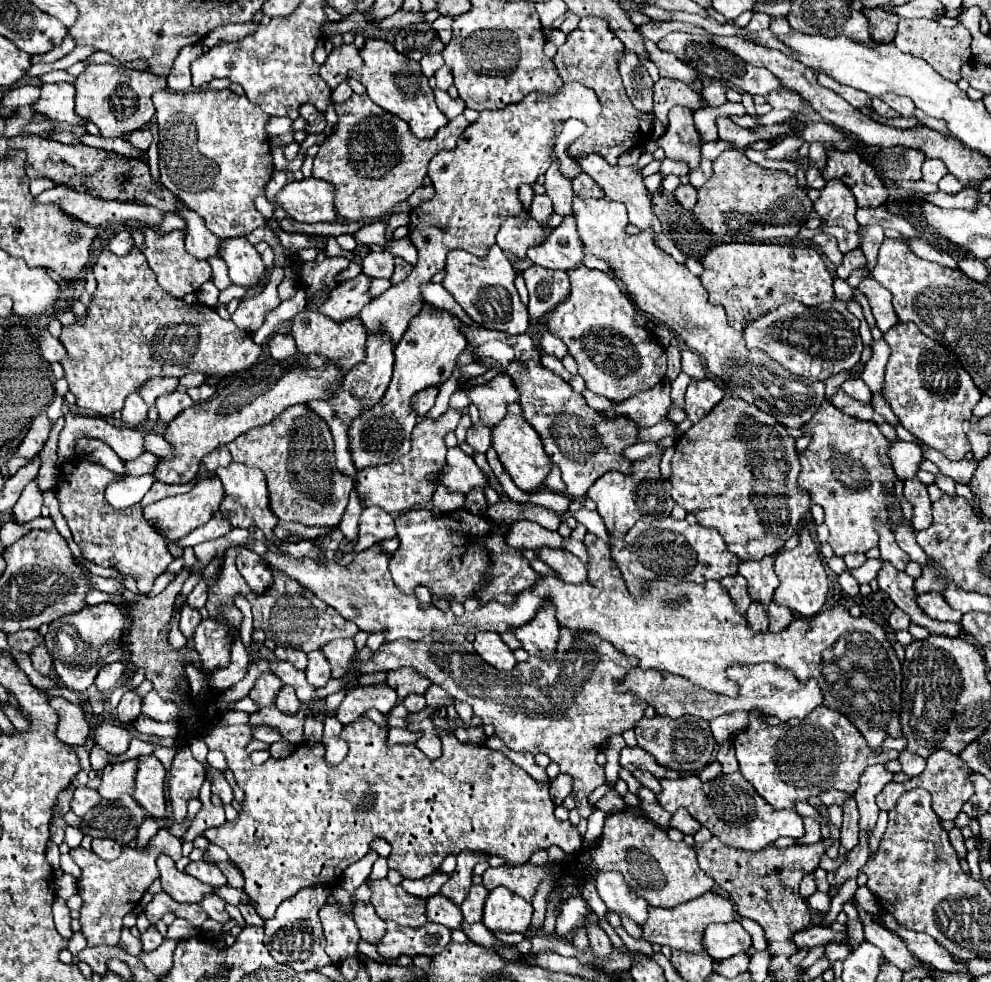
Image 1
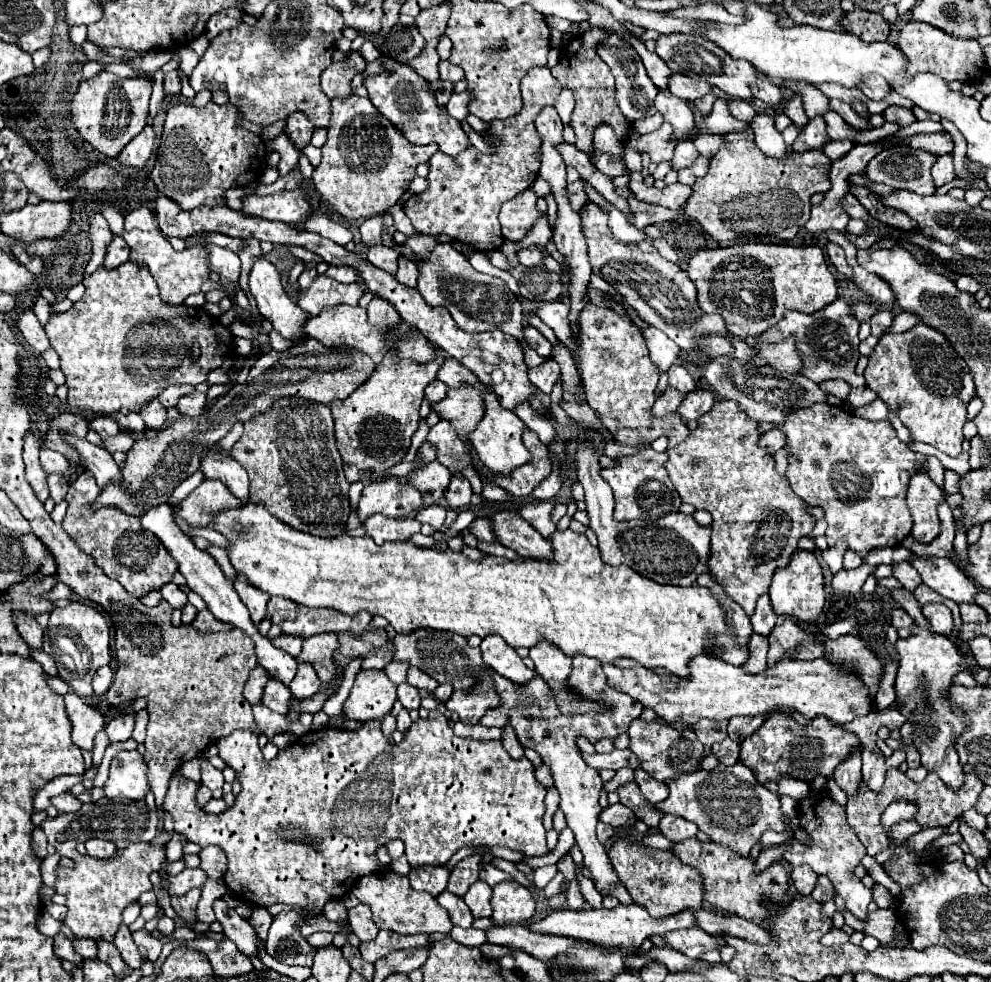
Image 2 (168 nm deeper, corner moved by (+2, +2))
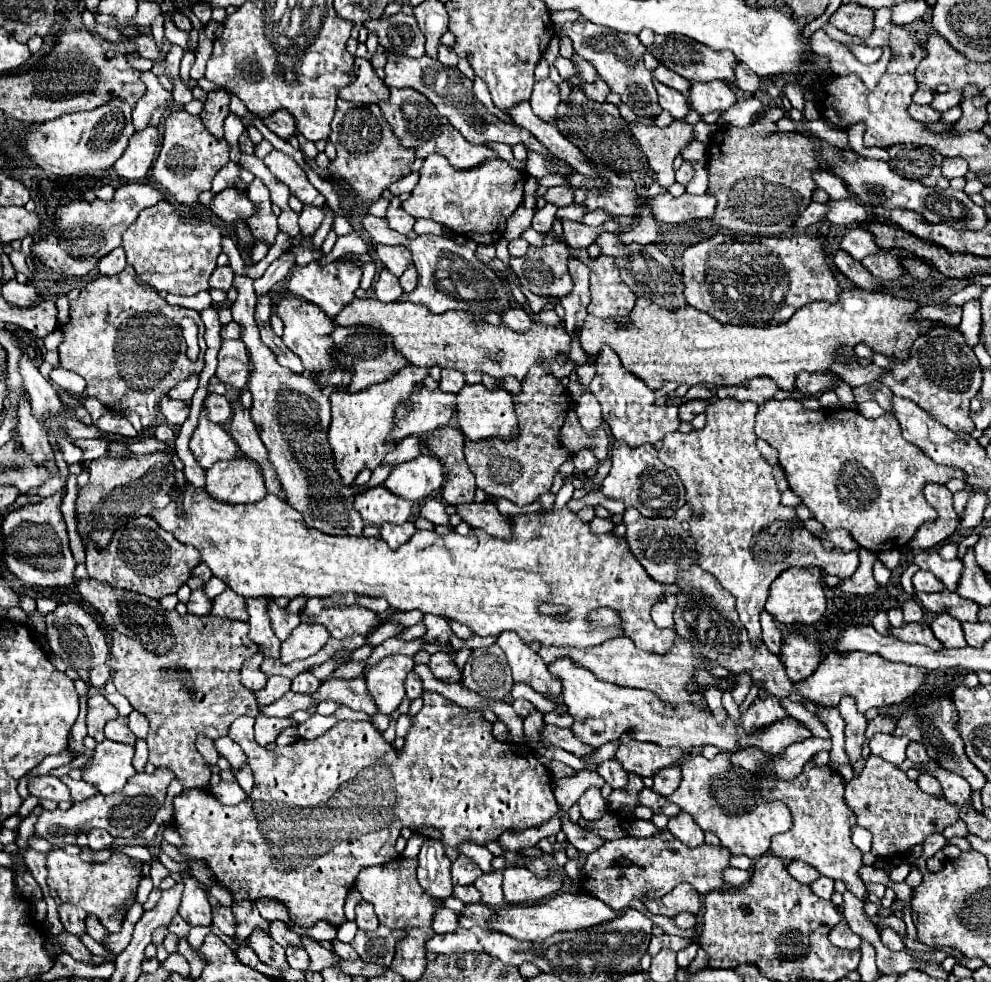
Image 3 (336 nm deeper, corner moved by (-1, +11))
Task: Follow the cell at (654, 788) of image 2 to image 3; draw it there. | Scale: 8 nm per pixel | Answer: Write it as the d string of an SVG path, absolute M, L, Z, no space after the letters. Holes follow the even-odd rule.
M669 766L669 768L659 770L653 776L653 790L661 796L669 796L677 790L679 782L681 782L681 768L679 766Z

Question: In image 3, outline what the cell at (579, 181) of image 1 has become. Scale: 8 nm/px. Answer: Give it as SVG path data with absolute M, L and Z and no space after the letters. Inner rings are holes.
M555 186L549 188L549 192L545 194L547 202L553 202L557 206L569 206L575 202L575 188L573 186Z

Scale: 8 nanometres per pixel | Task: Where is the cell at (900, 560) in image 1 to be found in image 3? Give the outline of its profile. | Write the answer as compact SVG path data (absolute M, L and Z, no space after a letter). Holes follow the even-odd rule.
M927 570L915 572L913 586L915 586L915 592L939 592L939 590L943 590L943 586L939 586L939 580Z

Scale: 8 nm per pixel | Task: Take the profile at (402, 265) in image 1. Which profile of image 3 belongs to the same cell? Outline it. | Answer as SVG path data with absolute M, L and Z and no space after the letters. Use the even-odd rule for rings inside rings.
M409 264L409 266L407 266L407 270L403 272L403 276L401 276L399 280L401 280L401 286L403 286L403 290L405 290L405 292L415 290L415 286L417 286L417 270L415 270L415 266L413 266L413 264Z

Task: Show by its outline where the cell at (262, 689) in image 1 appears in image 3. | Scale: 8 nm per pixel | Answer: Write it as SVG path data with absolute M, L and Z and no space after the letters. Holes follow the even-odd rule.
M257 652L257 654L253 654L251 658L247 658L245 660L245 664L243 664L243 668L241 668L241 682L247 686L247 688L251 688L253 692L257 692L257 690L261 690L263 686L265 686L265 682L267 682L267 676L261 672L261 662L263 662L263 654L261 652Z

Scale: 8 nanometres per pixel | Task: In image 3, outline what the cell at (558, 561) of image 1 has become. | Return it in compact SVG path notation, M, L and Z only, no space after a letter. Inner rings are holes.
M471 502L471 504L459 504L457 506L457 514L461 514L461 518L471 524L473 528L485 530L491 536L497 536L501 540L511 538L511 530L513 524L507 522L507 516L503 516L497 506L493 502Z

